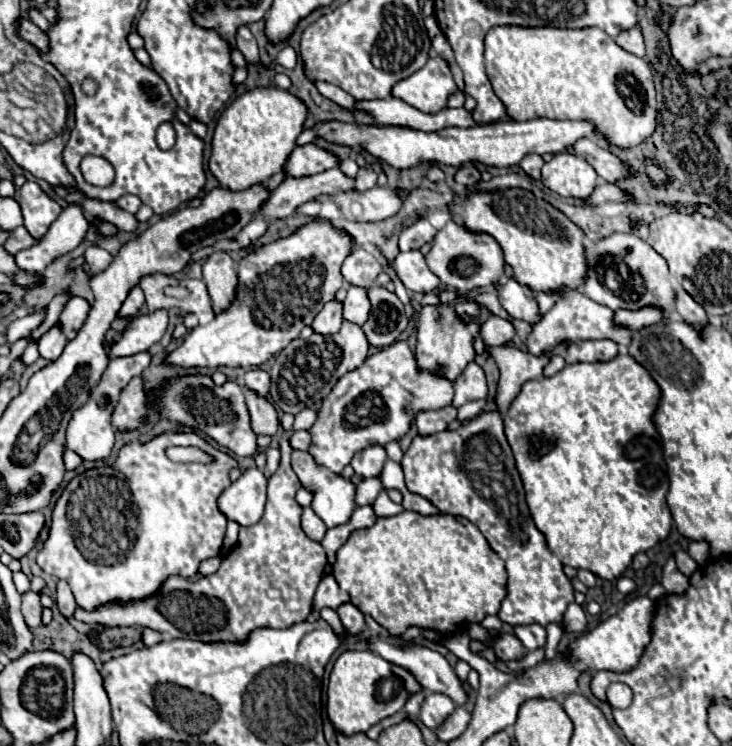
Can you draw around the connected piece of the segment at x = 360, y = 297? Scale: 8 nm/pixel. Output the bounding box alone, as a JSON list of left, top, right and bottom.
[343,286,371,326]

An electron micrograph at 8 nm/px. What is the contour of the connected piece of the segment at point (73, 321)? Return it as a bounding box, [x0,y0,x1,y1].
[59,298,89,340]

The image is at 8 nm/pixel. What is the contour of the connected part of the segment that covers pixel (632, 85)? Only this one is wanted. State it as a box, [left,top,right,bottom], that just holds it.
[485,26,657,148]

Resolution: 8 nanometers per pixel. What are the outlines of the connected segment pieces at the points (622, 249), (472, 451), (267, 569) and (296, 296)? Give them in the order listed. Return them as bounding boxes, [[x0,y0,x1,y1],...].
[[577,232,673,318],[401,410,573,626],[74,430,327,642],[165,220,349,370]]

